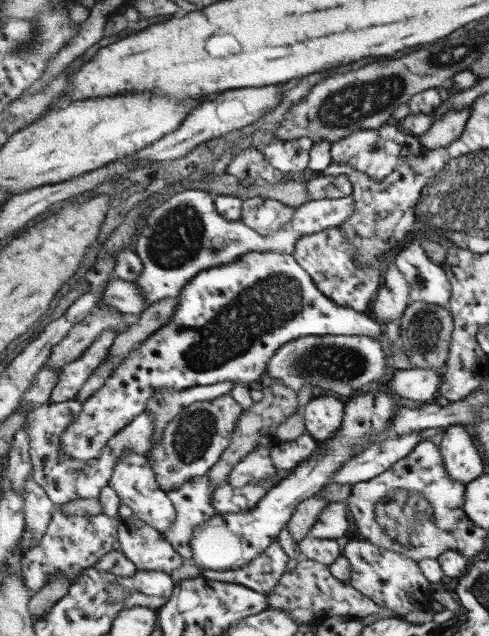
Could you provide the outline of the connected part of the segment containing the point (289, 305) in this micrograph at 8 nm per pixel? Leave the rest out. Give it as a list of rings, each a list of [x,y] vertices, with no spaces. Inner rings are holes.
[[[255,252],[244,254],[240,259],[200,272],[184,289],[179,299],[179,308],[171,321],[158,332],[148,337],[131,352],[114,370],[106,385],[94,396],[87,398],[80,417],[64,432],[60,450],[82,461],[97,459],[107,448],[112,436],[131,424],[146,412],[148,401],[160,391],[170,389],[183,391],[197,386],[215,385],[221,382],[248,383],[265,380],[268,362],[284,345],[312,335],[362,335],[378,338],[388,346],[393,370],[413,369],[411,358],[402,342],[394,345],[386,338],[384,325],[370,315],[359,313],[347,306],[337,305],[316,285],[316,282],[289,253]]]

